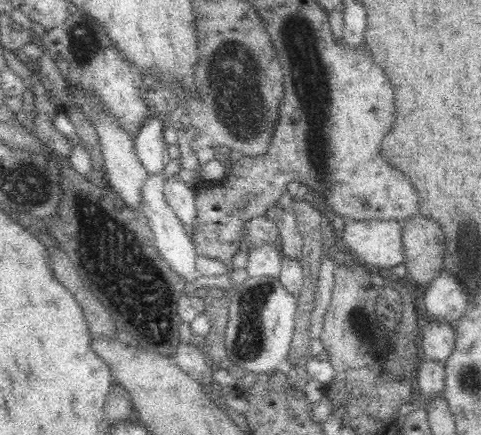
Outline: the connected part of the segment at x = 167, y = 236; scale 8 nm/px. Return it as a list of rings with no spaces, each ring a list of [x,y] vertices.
[[[160,173],[147,175],[144,184],[141,186],[141,201],[138,210],[144,213],[149,220],[150,228],[153,230],[155,236],[156,252],[170,264],[170,267],[180,277],[184,277],[186,282],[192,282],[201,276],[198,270],[195,269],[195,260],[198,256],[194,245],[192,245],[189,233],[184,230],[182,221],[174,214],[172,207],[168,205],[166,197],[164,197],[163,184],[164,178],[162,178]]]

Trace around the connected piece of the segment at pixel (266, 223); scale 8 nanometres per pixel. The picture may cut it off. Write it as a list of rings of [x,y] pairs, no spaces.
[[[266,214],[251,218],[245,223],[243,244],[241,250],[248,251],[252,248],[260,248],[262,244],[272,244],[280,249],[280,236],[276,223]]]

